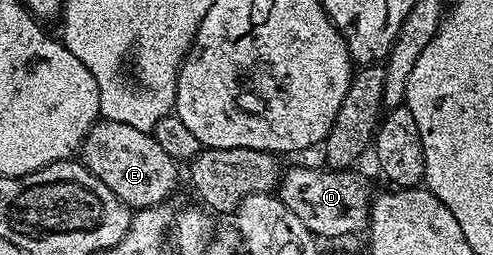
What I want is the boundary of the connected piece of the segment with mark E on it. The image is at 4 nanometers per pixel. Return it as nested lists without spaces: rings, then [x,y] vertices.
[[[97,120],[84,136],[83,153],[83,165],[133,211],[165,204],[180,177],[178,162],[158,147],[155,136],[138,131],[138,127],[126,127],[126,123]]]

